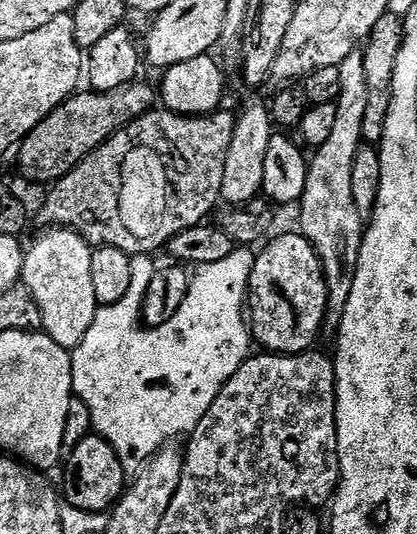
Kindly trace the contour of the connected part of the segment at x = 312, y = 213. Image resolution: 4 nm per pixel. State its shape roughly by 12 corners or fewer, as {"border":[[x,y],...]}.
{"border":[[361,51],[338,65],[328,142],[309,161],[300,231],[341,318],[364,220],[354,163],[370,105]]}

